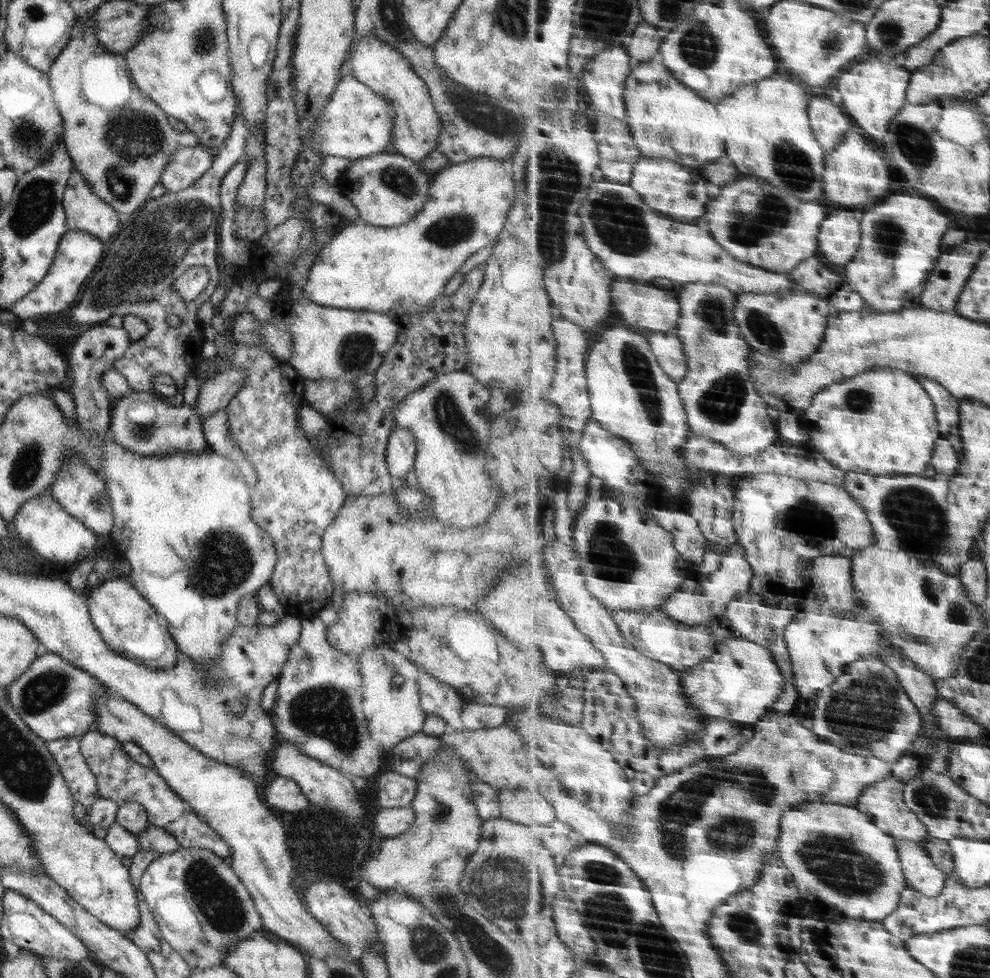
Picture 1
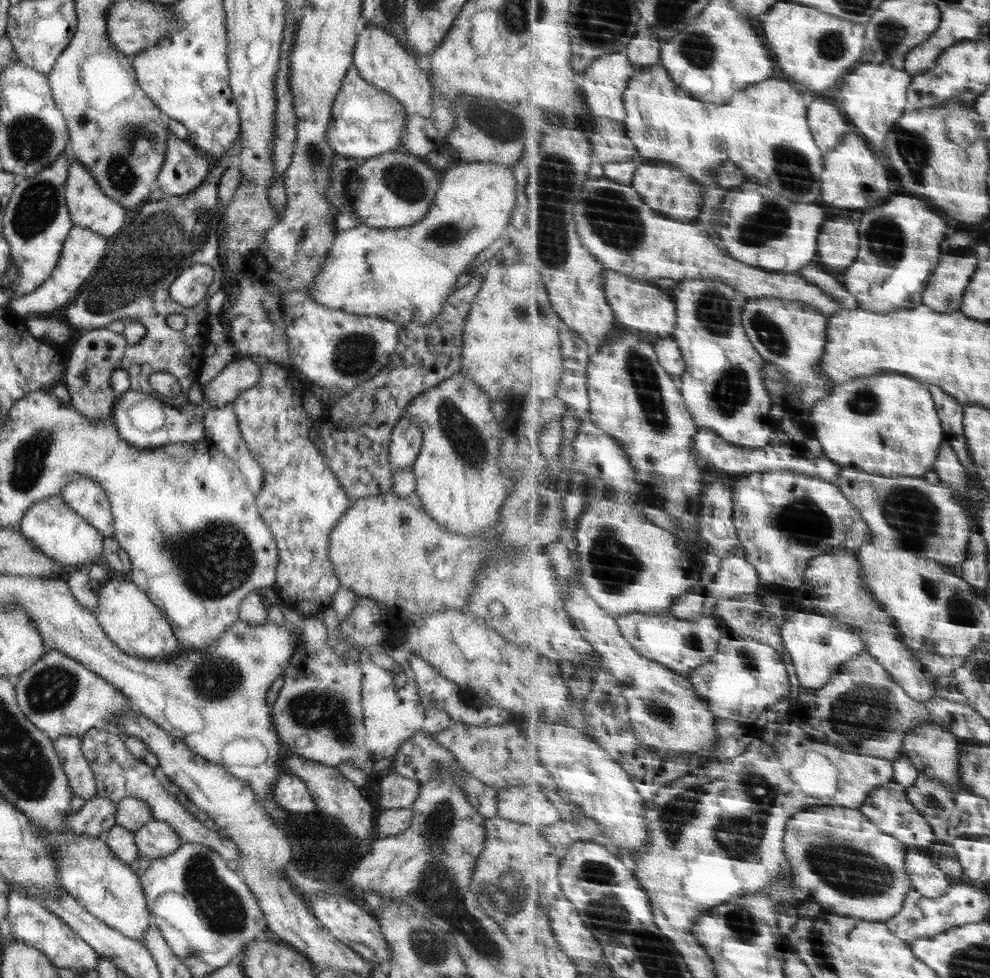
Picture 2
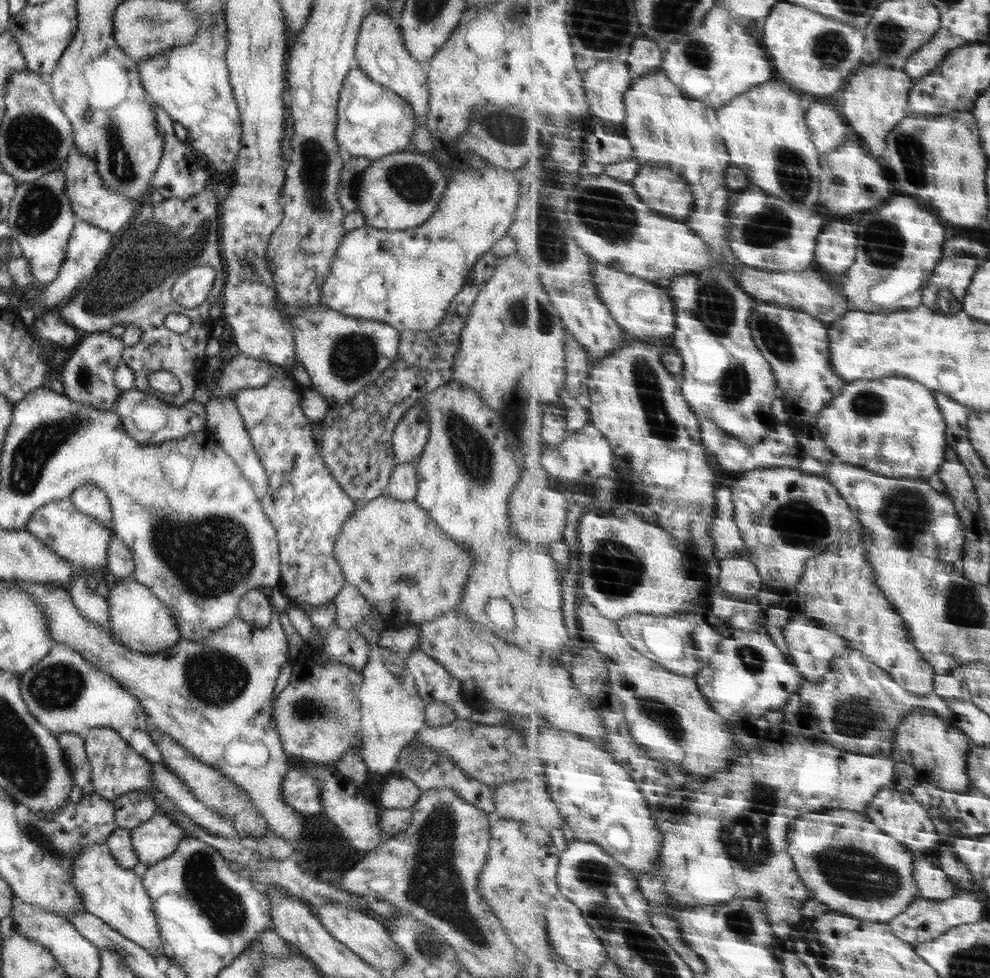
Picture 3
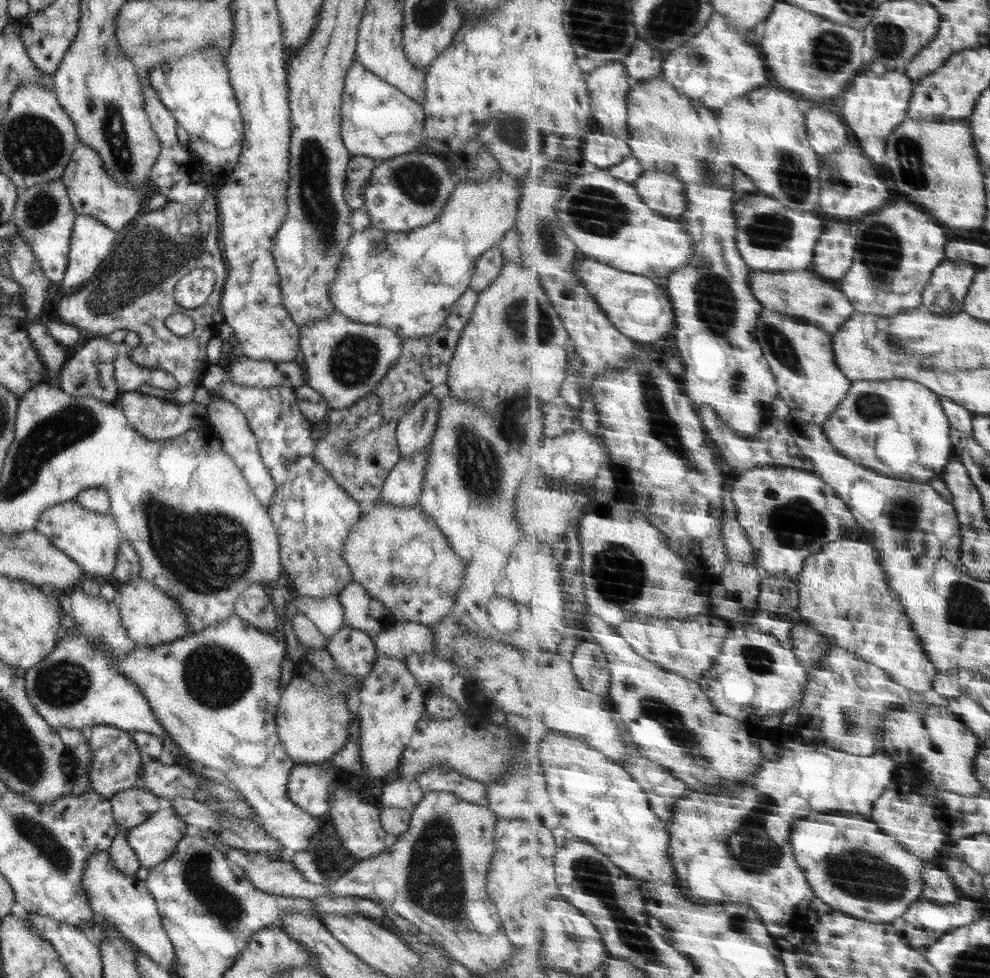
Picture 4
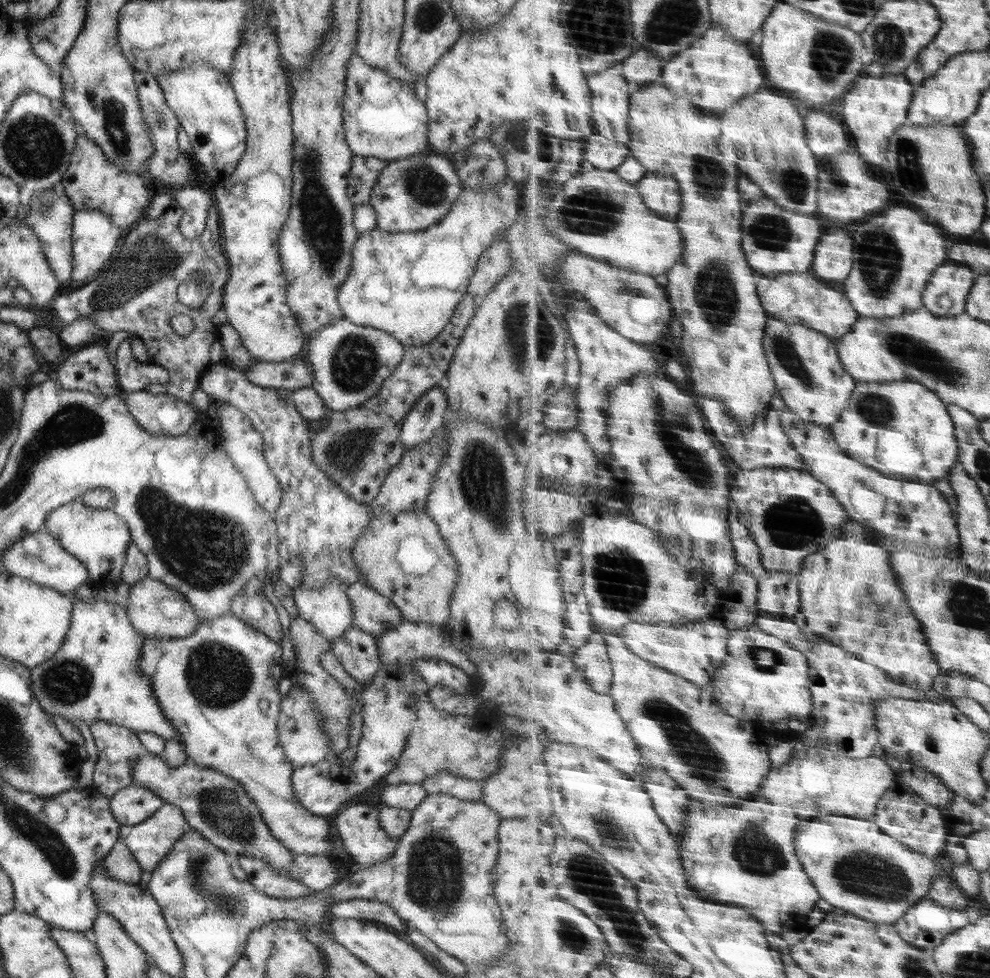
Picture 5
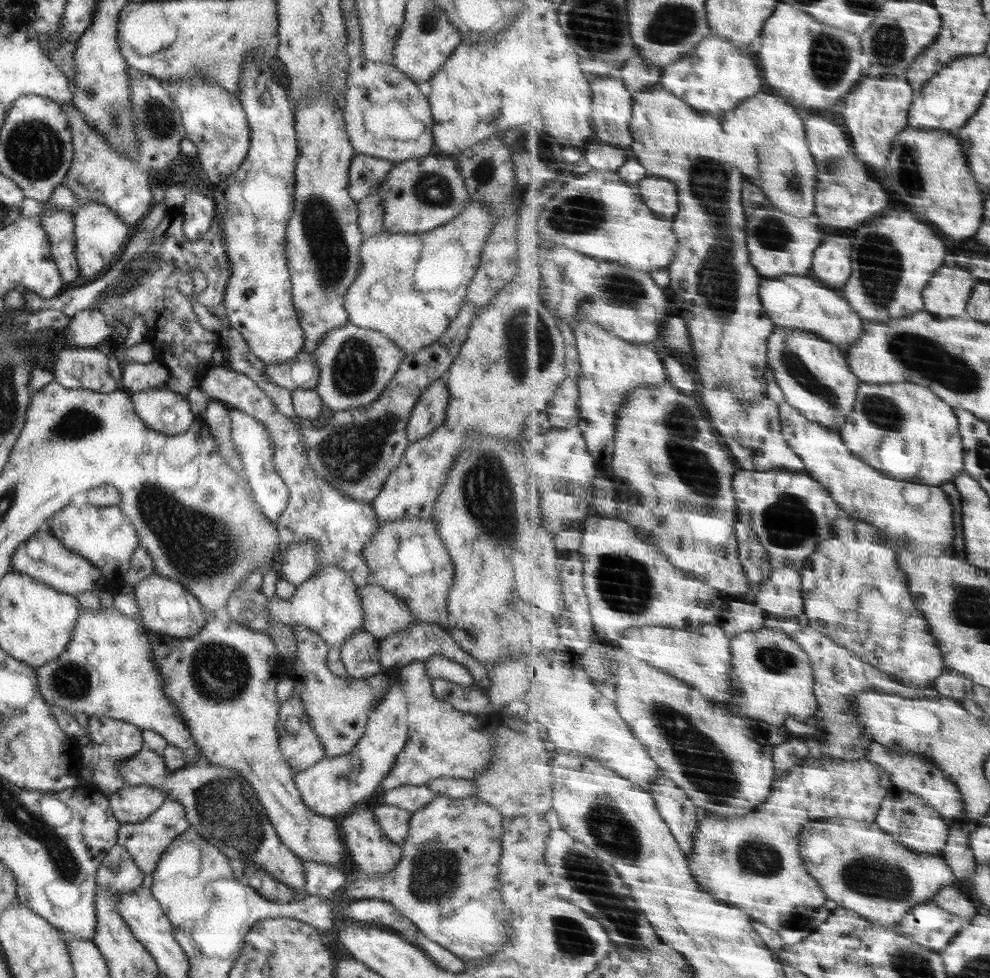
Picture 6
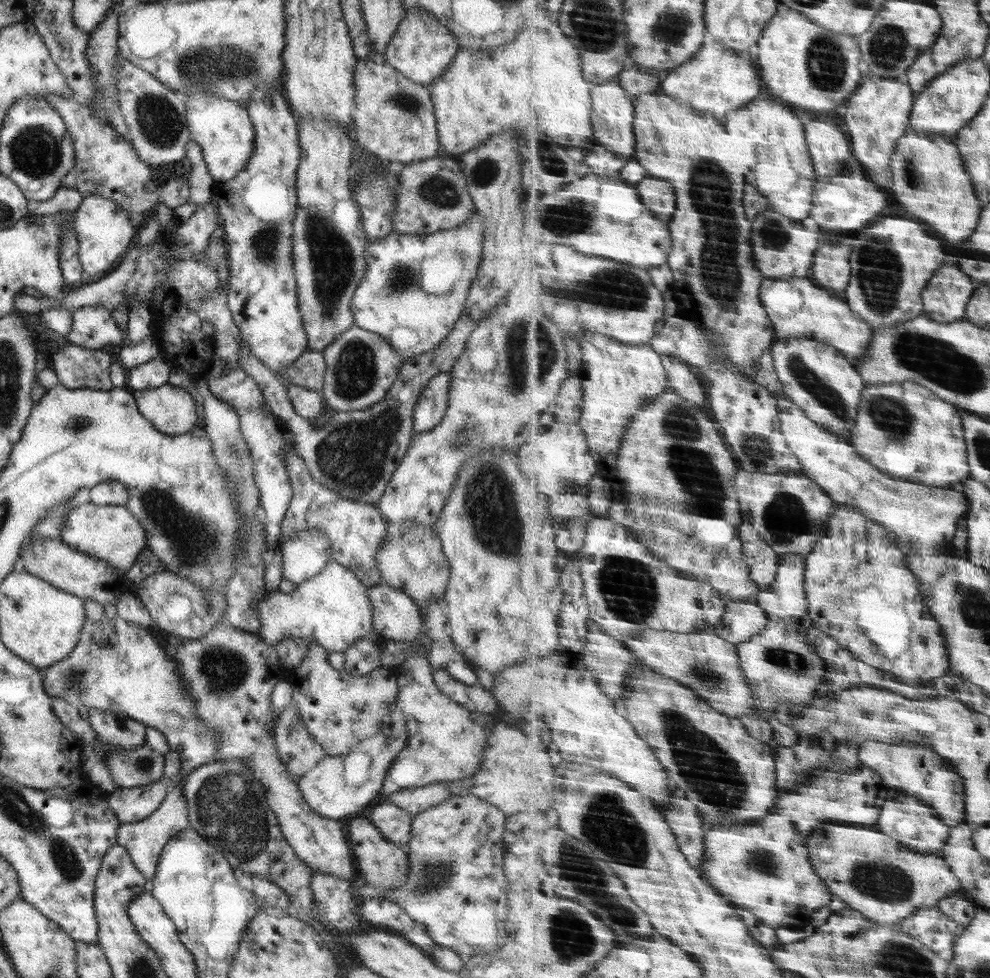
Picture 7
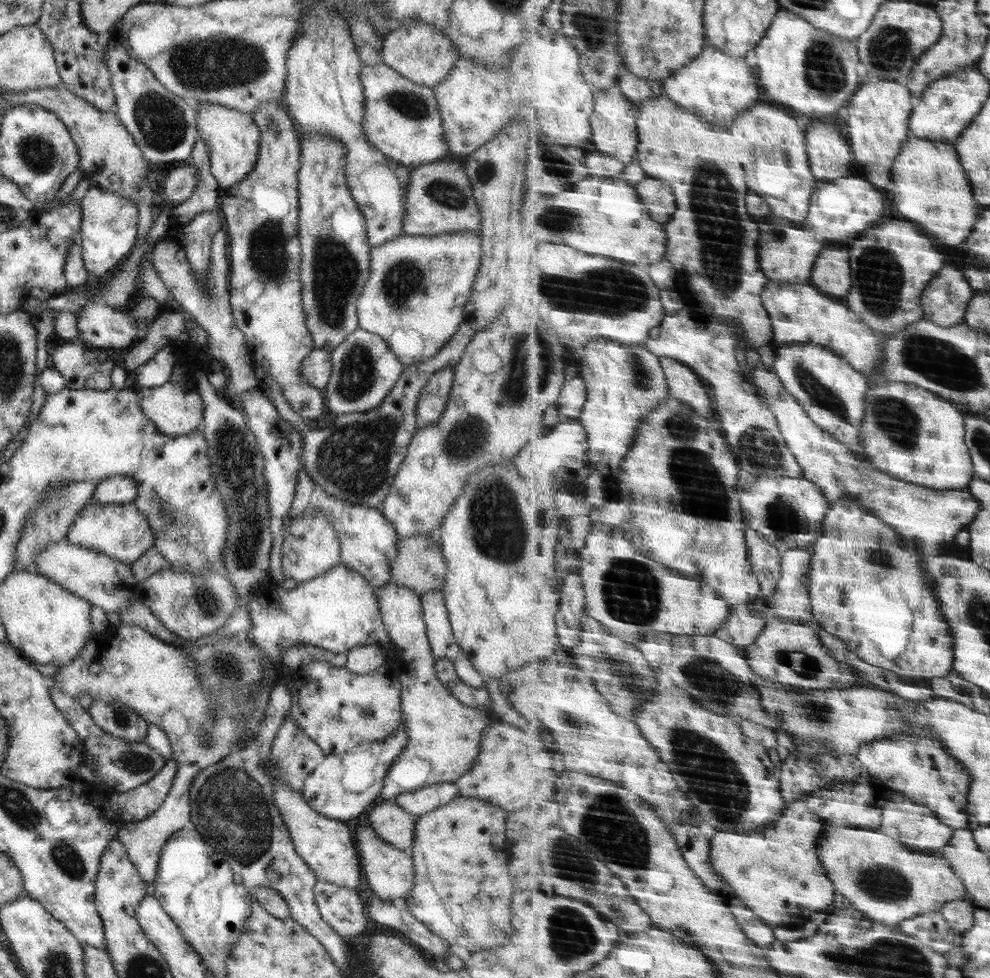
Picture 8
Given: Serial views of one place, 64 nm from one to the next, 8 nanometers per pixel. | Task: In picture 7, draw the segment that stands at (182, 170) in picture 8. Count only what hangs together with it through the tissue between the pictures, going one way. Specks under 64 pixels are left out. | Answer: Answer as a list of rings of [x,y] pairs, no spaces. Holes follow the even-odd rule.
[[[46,94],[33,97],[45,99],[57,111],[63,120],[74,150],[73,168],[61,180],[61,186],[74,188],[82,196],[88,194],[98,194],[103,198],[110,198],[125,213],[129,213],[131,218],[139,221],[143,218],[143,212],[147,212],[160,201],[171,210],[185,204],[188,199],[188,179],[182,175],[168,179],[157,188],[155,192],[150,192],[144,188],[145,182],[149,180],[149,166],[141,162],[123,136],[115,131],[115,127],[92,113],[92,110],[85,103],[72,98],[61,98],[56,94]]]

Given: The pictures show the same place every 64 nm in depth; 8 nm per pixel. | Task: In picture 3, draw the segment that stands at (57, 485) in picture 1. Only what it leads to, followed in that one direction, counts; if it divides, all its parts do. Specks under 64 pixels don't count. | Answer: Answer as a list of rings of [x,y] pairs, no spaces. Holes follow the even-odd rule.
[[[81,484],[69,496],[73,506],[85,516],[94,518],[103,526],[112,527],[112,514],[108,498],[93,484]]]

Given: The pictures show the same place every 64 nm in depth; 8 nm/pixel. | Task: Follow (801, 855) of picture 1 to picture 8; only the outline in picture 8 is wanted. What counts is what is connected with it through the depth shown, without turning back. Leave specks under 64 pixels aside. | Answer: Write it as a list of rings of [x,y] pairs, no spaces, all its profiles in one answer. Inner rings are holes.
[[[825,827],[818,840],[817,856],[825,867],[826,874],[832,879],[837,893],[845,896],[855,909],[865,914],[865,917],[873,918],[885,925],[898,927],[908,918],[942,911],[947,902],[971,900],[964,879],[940,853],[911,850],[880,829]]]

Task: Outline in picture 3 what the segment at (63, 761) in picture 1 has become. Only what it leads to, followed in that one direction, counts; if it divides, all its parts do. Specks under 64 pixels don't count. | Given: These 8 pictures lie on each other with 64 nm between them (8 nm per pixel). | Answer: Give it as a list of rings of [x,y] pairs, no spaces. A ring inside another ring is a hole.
[[[62,732],[56,736],[67,770],[72,778],[72,784],[79,786],[82,794],[92,792],[90,789],[90,766],[84,751],[82,735]]]

